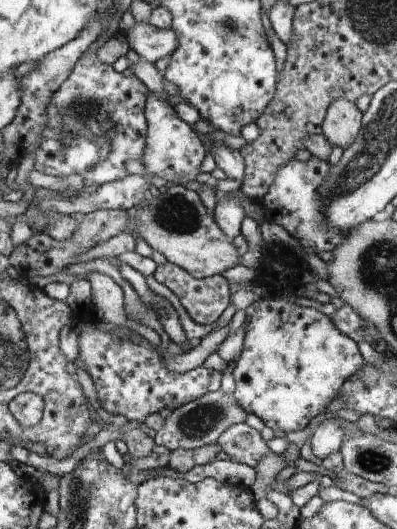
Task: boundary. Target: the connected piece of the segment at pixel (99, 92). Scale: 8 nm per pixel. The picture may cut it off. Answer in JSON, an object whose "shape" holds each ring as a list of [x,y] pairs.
{"shape":[[[85,51],[83,56],[78,60],[73,72],[63,81],[61,88],[52,96],[48,106],[48,115],[50,116],[49,122],[42,132],[40,138],[40,147],[36,152],[34,168],[43,174],[49,176],[69,176],[71,173],[82,174],[86,178],[86,189],[94,191],[99,188],[103,183],[110,183],[117,179],[122,179],[127,175],[127,168],[125,162],[127,160],[138,160],[142,162],[142,158],[146,147],[146,136],[148,135],[148,120],[146,117],[146,108],[148,106],[148,96],[151,94],[149,87],[137,76],[125,76],[125,74],[117,72],[112,65],[101,62],[98,53],[90,53]]]}

